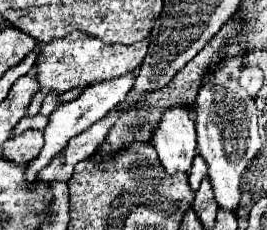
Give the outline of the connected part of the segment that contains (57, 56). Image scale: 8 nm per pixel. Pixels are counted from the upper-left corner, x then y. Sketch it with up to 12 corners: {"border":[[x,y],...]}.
{"border":[[73,31],[43,47],[35,117],[61,95],[133,73],[147,41],[105,45]]}

